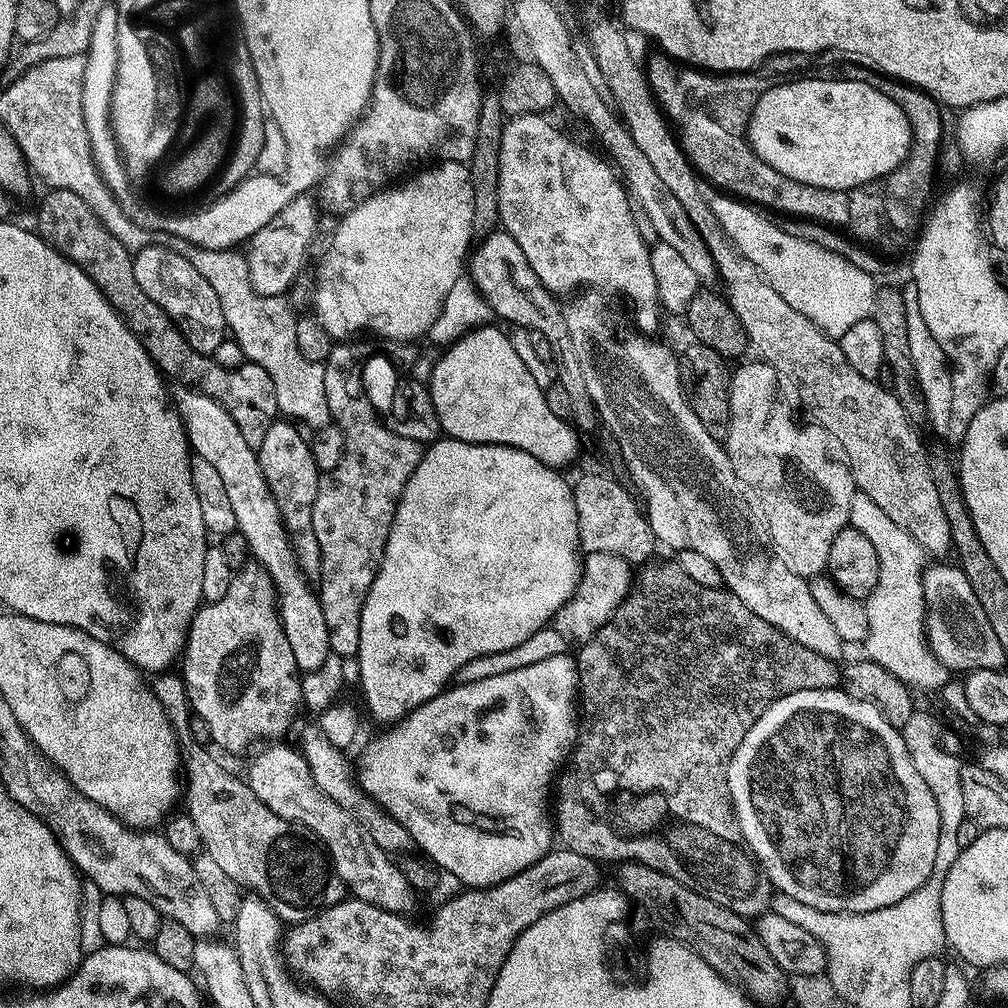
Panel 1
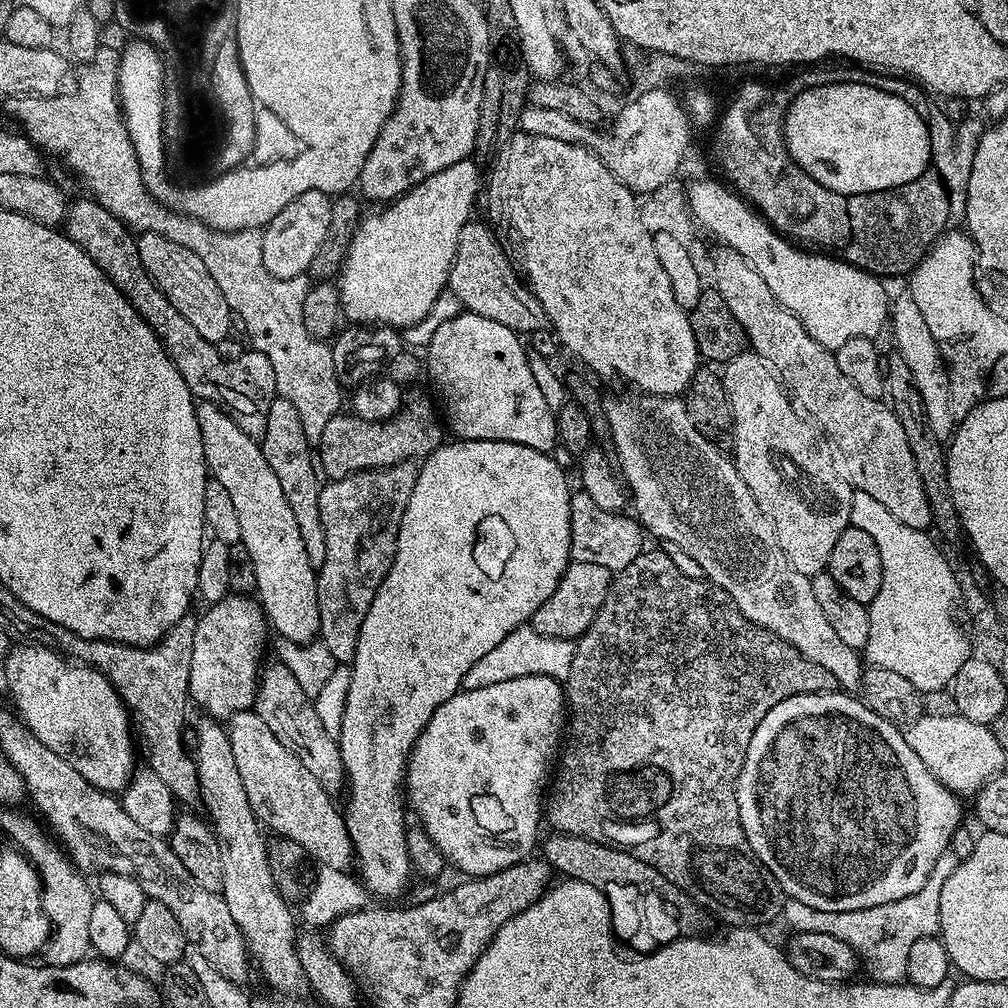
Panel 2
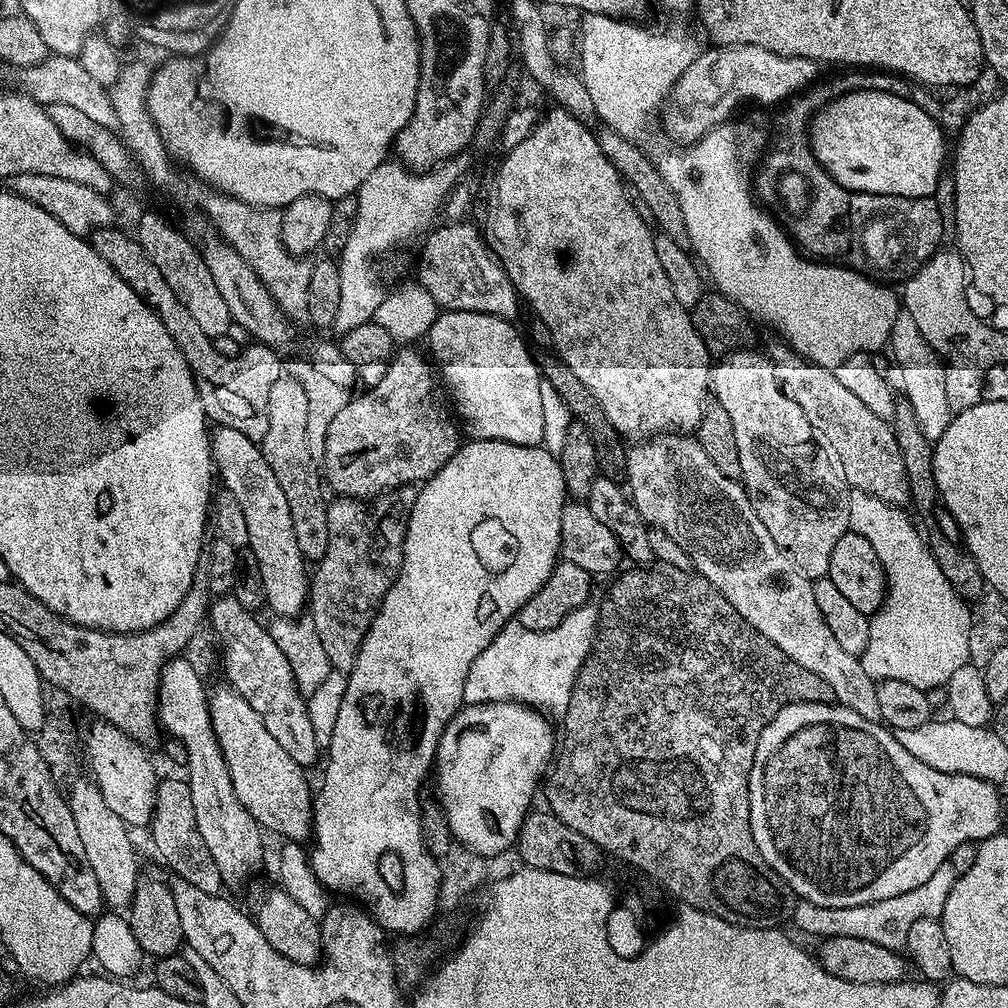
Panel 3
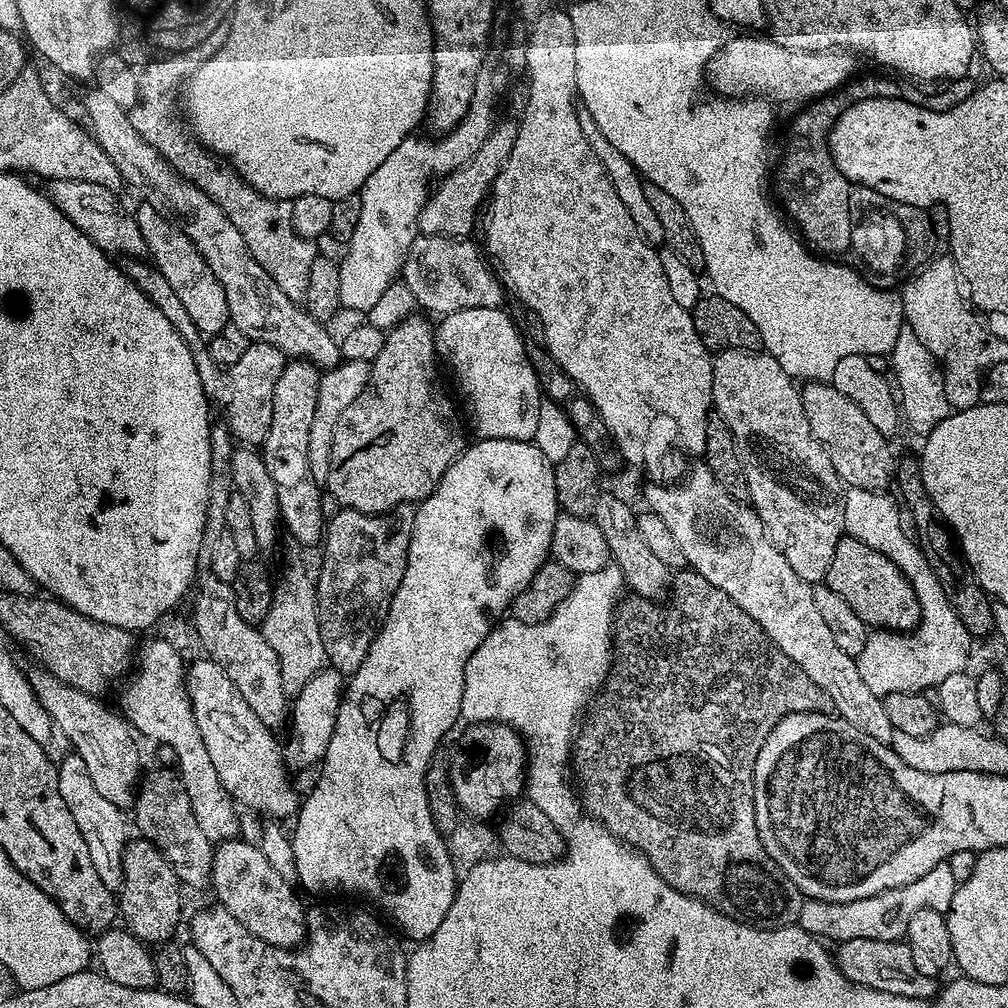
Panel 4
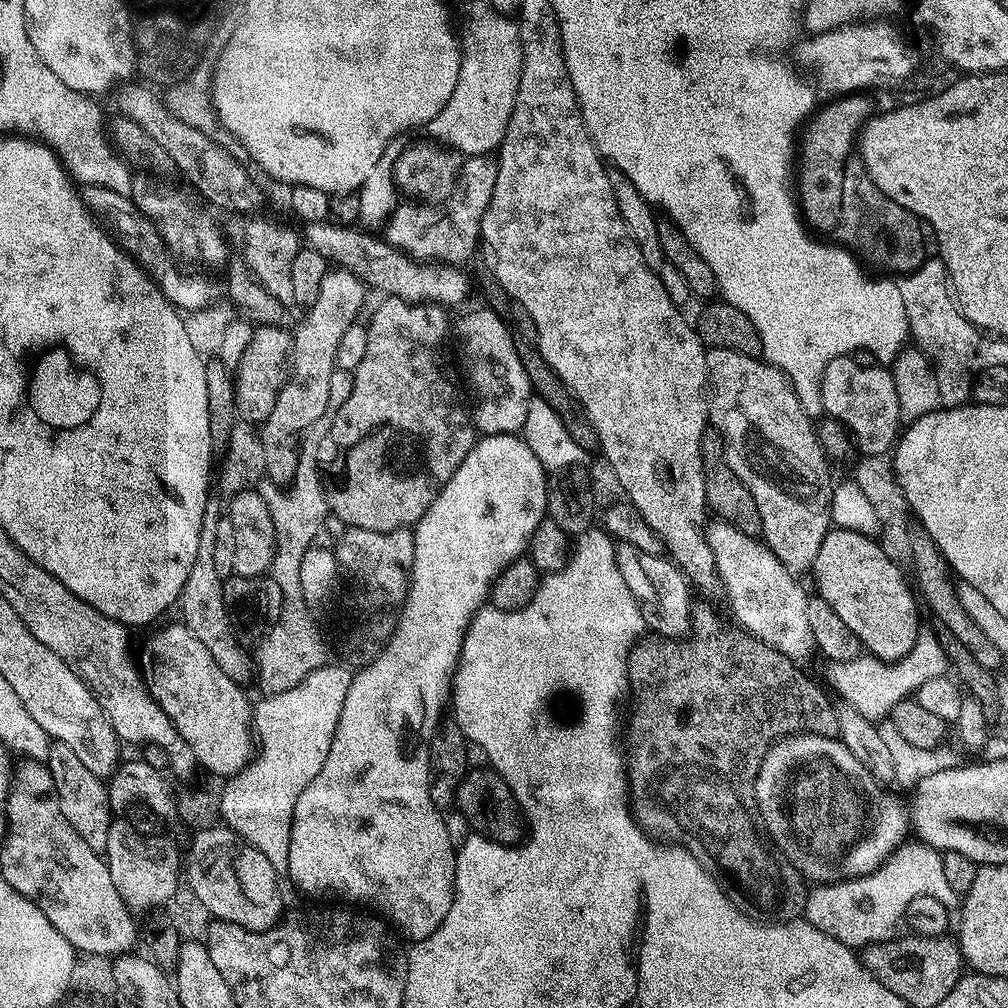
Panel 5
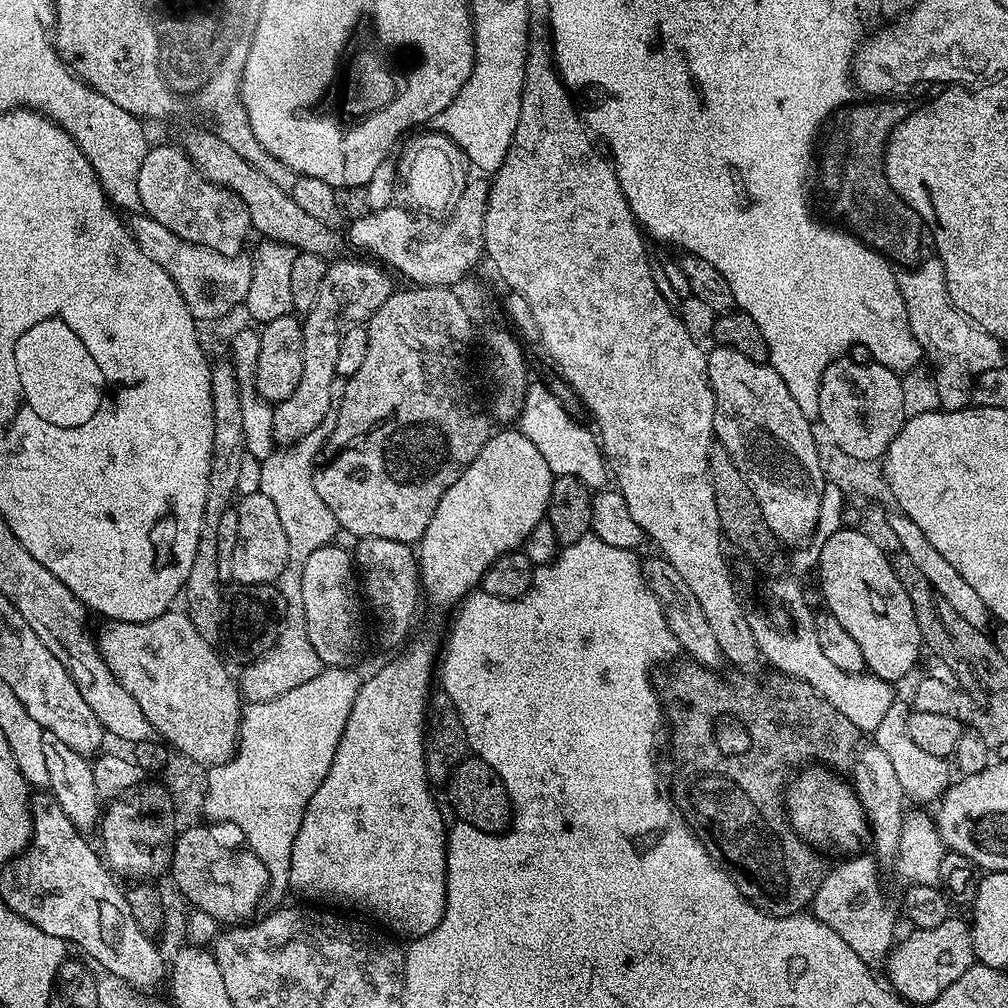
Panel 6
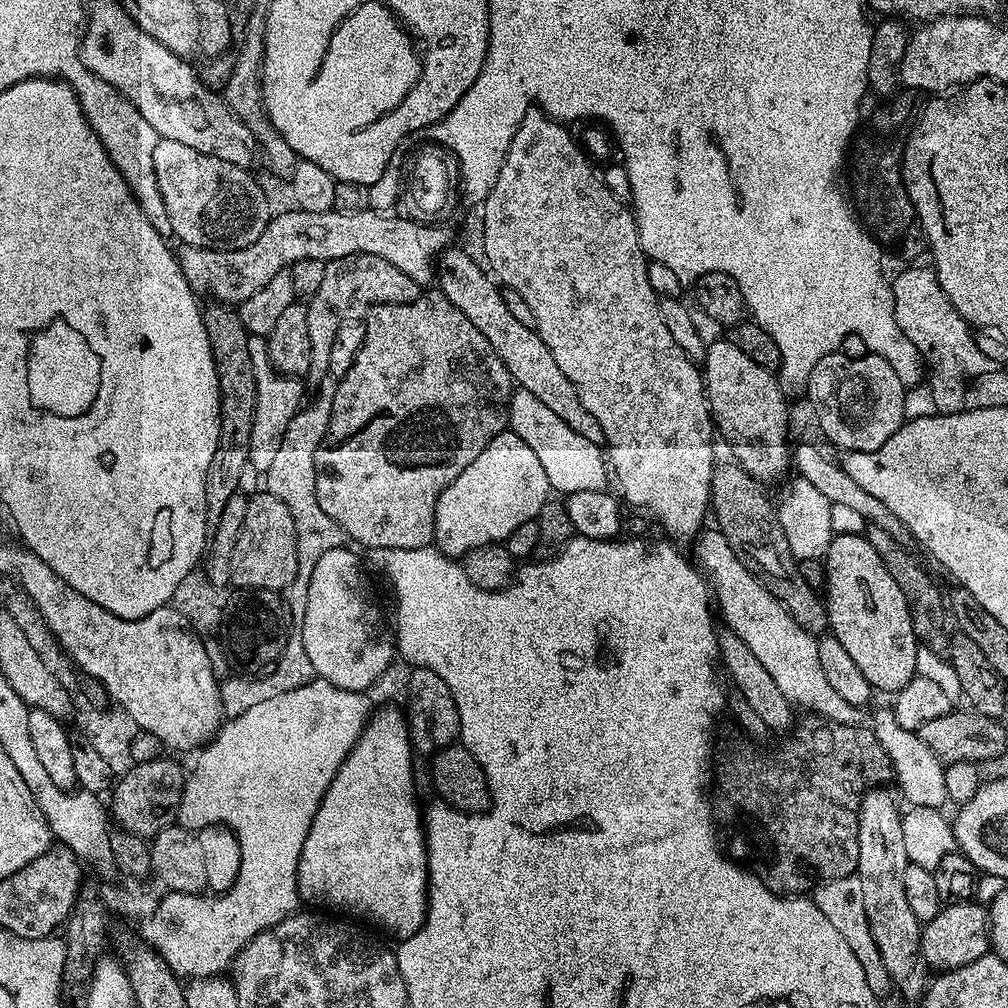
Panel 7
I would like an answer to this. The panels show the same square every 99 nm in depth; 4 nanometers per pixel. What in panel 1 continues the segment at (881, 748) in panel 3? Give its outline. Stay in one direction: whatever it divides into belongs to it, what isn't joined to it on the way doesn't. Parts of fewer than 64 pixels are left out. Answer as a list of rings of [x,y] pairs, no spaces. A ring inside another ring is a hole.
[[[840,688],[798,690],[798,694],[786,694],[786,698],[778,698],[778,702],[771,704],[758,722],[750,726],[746,738],[742,738],[742,746],[734,750],[728,785],[736,821],[740,823],[742,834],[761,869],[771,880],[773,889],[790,894],[790,898],[798,898],[798,902],[806,902],[806,906],[827,912],[869,912],[882,906],[894,906],[894,902],[902,902],[902,898],[914,894],[914,890],[930,878],[930,870],[934,870],[934,854],[938,854],[940,833],[938,802],[934,802],[930,786],[926,786],[922,774],[918,774],[918,766],[914,766],[914,758],[910,758],[910,750],[906,750],[903,731],[880,713],[878,705],[854,698]]]

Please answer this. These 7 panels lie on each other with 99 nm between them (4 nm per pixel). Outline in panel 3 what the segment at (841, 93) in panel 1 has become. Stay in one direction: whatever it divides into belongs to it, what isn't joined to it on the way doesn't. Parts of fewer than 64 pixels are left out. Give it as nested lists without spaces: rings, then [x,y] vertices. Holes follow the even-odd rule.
[[[864,92],[864,96],[848,96],[848,100],[845,100],[843,96],[838,97],[837,100],[829,100],[812,117],[810,143],[812,153],[819,160],[824,160],[824,164],[828,164],[828,168],[832,168],[832,172],[836,172],[834,180],[844,180],[844,184],[852,184],[852,188],[872,188],[872,192],[904,192],[904,196],[928,198],[933,195],[936,184],[945,171],[946,154],[942,150],[942,137],[940,137],[940,132],[936,132],[933,120],[928,120],[927,114],[920,112],[920,108],[912,108],[912,104],[904,104],[904,100],[896,100],[893,96],[880,96],[880,92]]]

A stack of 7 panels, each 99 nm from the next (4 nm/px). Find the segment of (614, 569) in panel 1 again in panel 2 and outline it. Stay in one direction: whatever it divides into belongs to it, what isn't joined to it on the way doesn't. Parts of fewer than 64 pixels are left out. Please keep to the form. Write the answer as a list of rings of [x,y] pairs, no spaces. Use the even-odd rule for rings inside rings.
[[[572,560],[566,571],[562,574],[554,594],[550,594],[550,598],[546,598],[546,602],[542,602],[542,606],[538,606],[538,610],[534,610],[530,627],[546,638],[575,641],[587,630],[590,622],[594,622],[602,602],[606,602],[606,594],[608,593],[608,587],[612,584],[612,578],[613,573],[608,572],[606,566],[594,566],[594,562]]]

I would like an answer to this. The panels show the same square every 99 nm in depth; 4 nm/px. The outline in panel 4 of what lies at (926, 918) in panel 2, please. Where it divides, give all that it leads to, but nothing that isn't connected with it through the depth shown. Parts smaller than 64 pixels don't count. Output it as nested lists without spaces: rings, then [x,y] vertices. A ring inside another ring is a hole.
[[[945,862],[934,866],[930,874],[922,874],[918,882],[910,882],[906,886],[898,886],[870,898],[858,898],[854,902],[805,899],[798,926],[824,942],[839,942],[850,938],[903,941],[906,937],[906,926],[910,926],[910,917],[917,910],[933,908],[947,913],[956,893],[956,885],[954,874],[950,874],[950,866]]]

